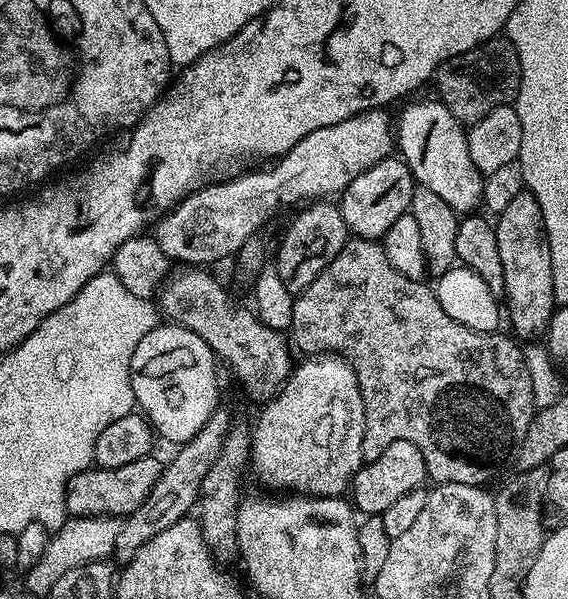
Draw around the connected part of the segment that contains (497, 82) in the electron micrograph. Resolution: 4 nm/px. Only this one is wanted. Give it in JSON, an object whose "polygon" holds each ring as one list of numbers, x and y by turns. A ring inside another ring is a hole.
{"polygon":[[496,37,457,57,446,59,435,70,434,83,439,90,439,102,446,105,459,123,470,125,481,121,485,113,493,113,493,109,514,104,521,85,521,61,517,49,506,37]]}

